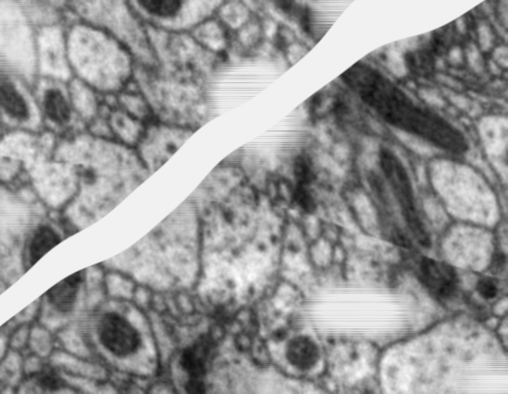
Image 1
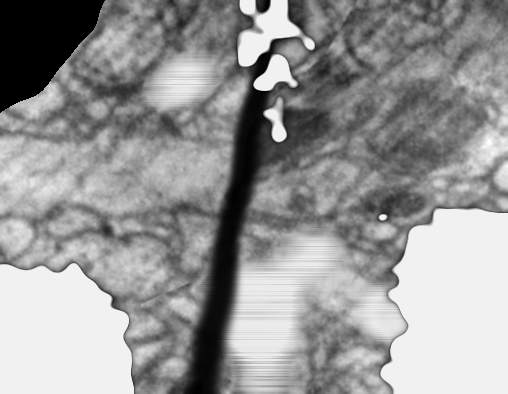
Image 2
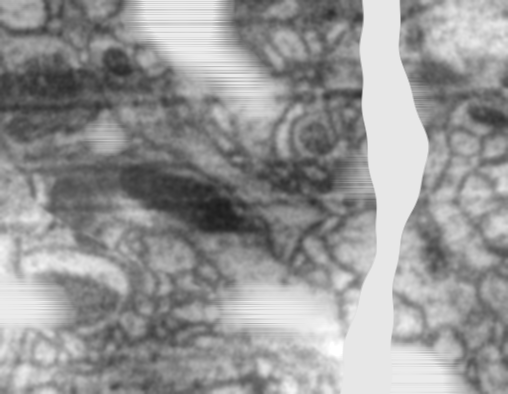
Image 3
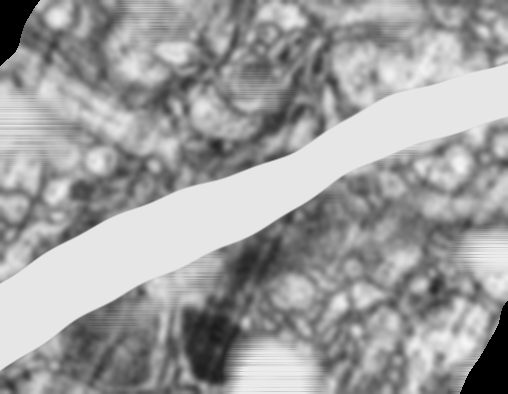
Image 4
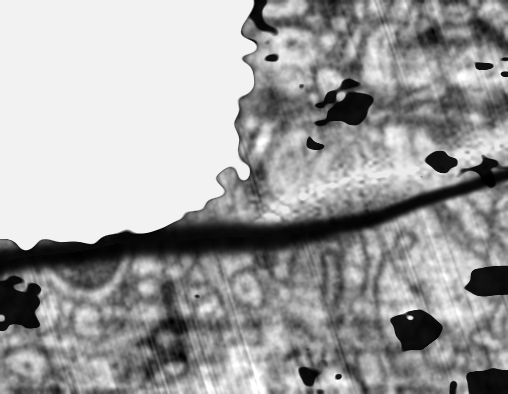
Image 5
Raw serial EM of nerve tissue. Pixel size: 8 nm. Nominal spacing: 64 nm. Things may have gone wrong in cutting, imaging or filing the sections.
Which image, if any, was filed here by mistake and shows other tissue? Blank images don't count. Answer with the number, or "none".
1

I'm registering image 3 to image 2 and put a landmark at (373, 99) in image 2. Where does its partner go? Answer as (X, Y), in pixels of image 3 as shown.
(54, 154)

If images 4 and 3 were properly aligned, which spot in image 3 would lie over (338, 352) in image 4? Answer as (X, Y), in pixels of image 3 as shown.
(171, 338)

